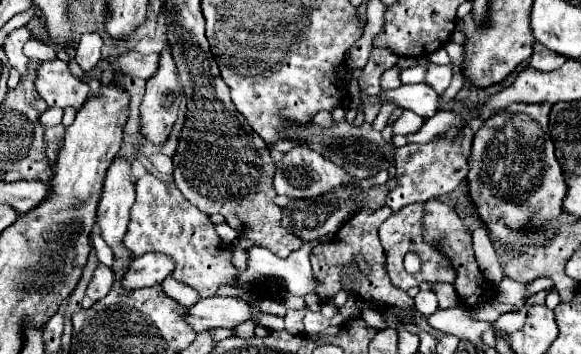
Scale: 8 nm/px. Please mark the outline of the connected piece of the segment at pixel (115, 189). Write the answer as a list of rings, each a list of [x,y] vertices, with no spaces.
[[[115,157],[111,167],[107,169],[107,177],[103,183],[103,193],[101,193],[101,201],[99,201],[99,209],[97,209],[97,225],[101,227],[101,235],[115,253],[115,263],[113,263],[115,277],[121,277],[121,269],[125,269],[125,265],[129,265],[129,261],[131,261],[129,253],[125,253],[125,249],[121,249],[121,237],[125,235],[125,229],[129,223],[129,209],[131,209],[133,201],[135,201],[135,183],[131,181],[131,161],[125,157]]]

